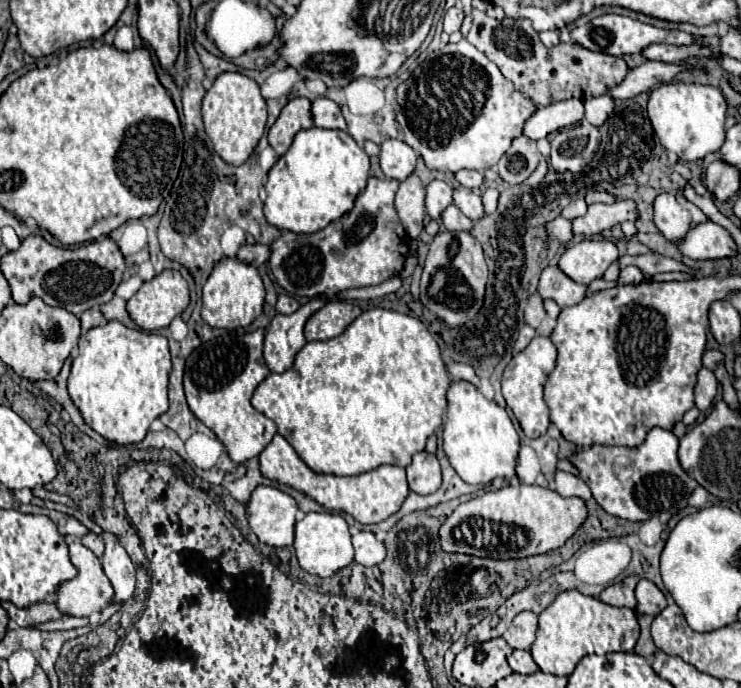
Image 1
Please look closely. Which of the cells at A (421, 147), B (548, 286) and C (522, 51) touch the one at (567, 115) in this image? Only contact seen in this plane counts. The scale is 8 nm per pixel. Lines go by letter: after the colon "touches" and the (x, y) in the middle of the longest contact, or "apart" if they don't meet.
A: touches (526, 120)
B: apart
C: touches (561, 100)

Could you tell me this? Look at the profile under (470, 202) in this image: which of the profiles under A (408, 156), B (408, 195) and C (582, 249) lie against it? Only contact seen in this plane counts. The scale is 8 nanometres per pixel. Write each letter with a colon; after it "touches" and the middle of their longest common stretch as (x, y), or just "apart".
A: apart
B: apart
C: apart

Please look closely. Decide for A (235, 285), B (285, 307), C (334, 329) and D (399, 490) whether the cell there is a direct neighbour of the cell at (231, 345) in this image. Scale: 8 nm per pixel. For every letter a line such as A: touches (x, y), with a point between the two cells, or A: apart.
A: touches (232, 330)
B: apart
C: apart
D: touches (266, 445)

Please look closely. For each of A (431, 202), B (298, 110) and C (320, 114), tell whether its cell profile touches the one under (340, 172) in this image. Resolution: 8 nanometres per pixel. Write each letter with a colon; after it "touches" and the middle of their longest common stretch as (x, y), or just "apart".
A: apart
B: touches (294, 137)
C: touches (329, 128)

